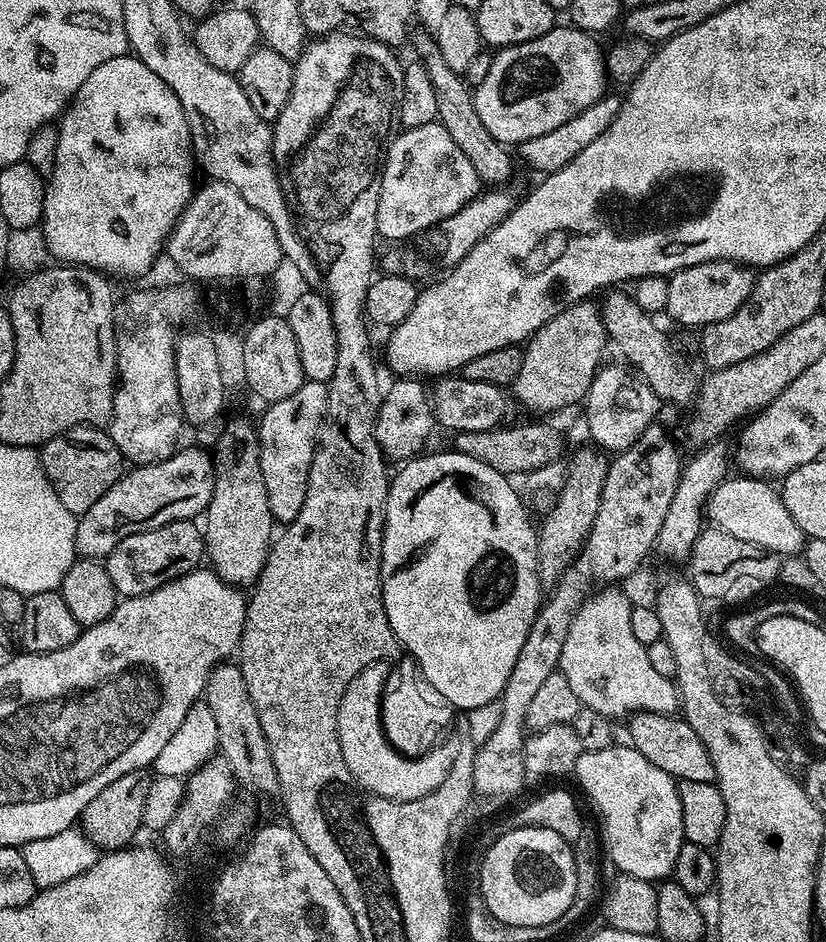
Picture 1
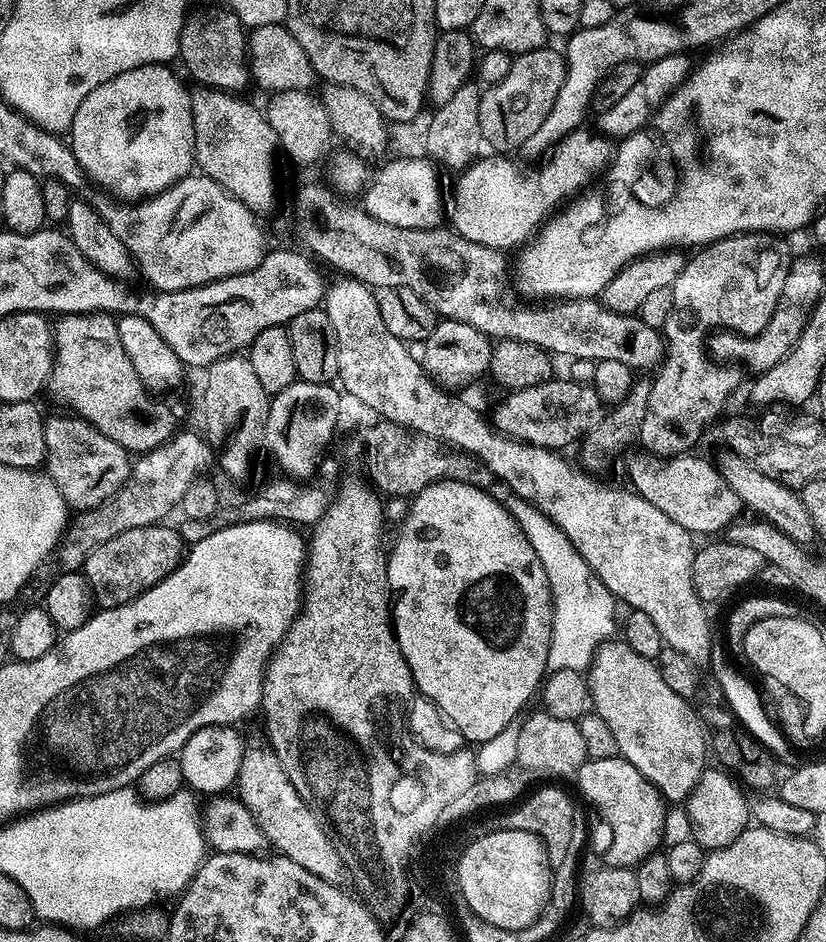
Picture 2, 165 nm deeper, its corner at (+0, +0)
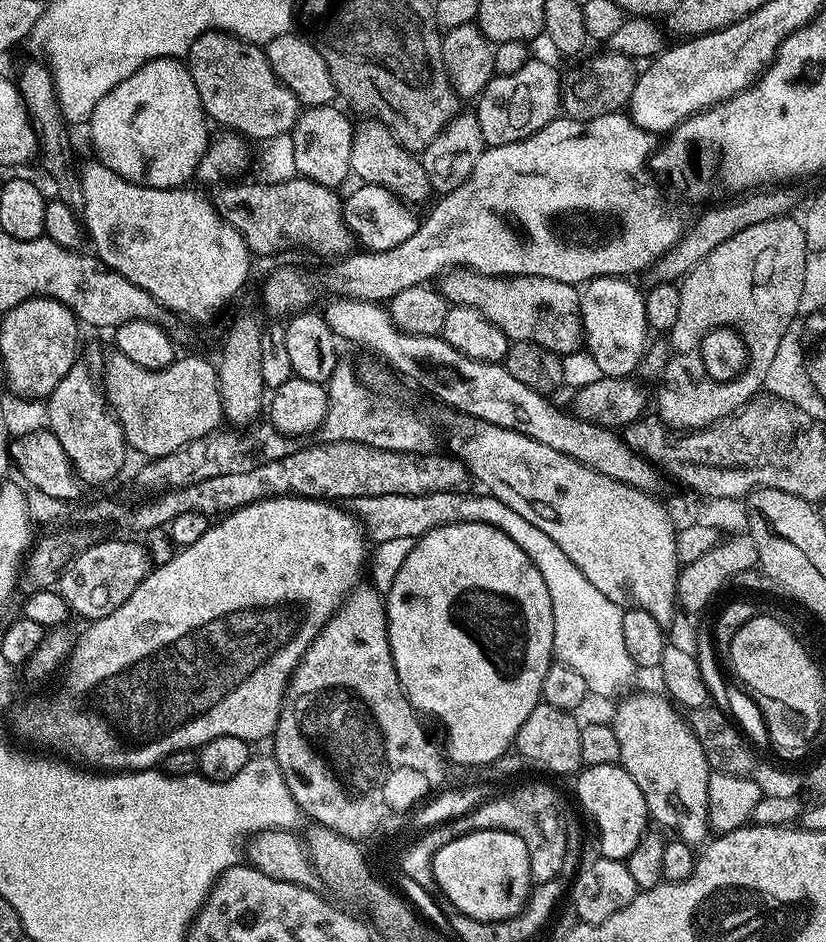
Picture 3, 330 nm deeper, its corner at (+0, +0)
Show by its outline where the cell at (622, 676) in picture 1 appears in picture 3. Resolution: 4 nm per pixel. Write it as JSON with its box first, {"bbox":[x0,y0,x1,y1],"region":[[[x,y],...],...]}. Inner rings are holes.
{"bbox":[611,696,710,846],"region":[[[632,696],[617,706],[616,720],[611,725],[614,734],[618,734],[620,764],[638,782],[638,790],[646,798],[649,817],[655,823],[657,820],[661,829],[672,831],[675,839],[700,846],[710,836],[706,806],[710,769],[697,738],[688,728],[687,719],[660,696]]]}

